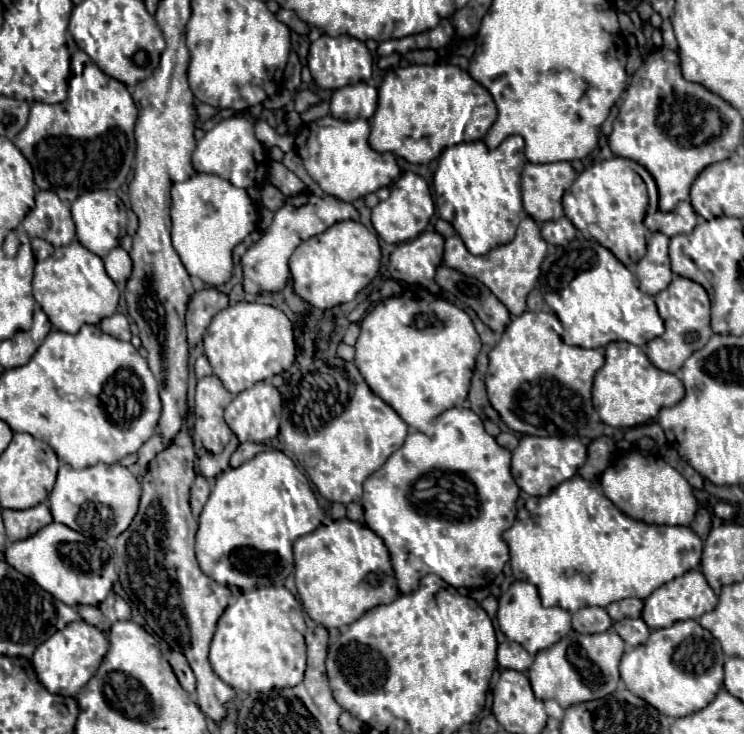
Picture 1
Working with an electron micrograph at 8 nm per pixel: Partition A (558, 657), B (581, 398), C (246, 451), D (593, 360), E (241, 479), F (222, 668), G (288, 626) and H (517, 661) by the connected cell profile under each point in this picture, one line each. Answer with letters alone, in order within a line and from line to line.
A
B D
C
E
F G
H

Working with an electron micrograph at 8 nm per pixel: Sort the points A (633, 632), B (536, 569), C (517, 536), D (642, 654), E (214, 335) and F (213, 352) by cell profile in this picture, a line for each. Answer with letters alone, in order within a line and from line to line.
A
B C
D
E F

